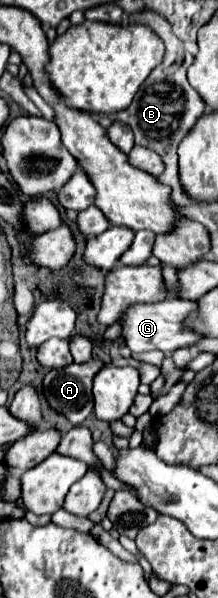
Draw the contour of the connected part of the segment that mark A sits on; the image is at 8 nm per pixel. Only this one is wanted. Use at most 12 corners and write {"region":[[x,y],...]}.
{"region":[[101,360],[47,372],[47,404],[79,426],[93,410]]}

